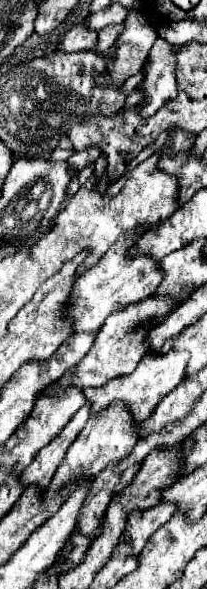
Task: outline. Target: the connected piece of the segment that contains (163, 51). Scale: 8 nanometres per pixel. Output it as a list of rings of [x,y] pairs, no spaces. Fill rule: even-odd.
[[[158,38],[150,50],[150,56],[142,68],[144,80],[138,84],[142,92],[140,116],[150,118],[166,100],[174,98],[178,92],[176,70],[176,46]]]

